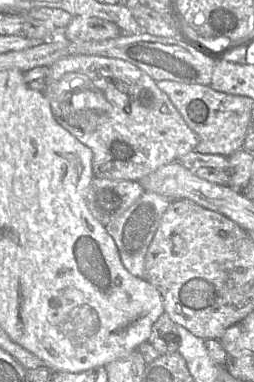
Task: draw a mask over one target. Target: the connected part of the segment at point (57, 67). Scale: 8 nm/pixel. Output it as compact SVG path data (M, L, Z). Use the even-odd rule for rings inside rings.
M73 55L59 59L48 66L43 93L50 102L56 121L92 150L92 169L96 178L138 181L158 168L178 161L199 143L198 135L188 127L157 82L122 59L98 55ZM58 82L65 89L67 99L68 93L73 97L74 91L84 92L86 87L102 93L111 104L111 123L107 111L91 111L90 105L82 105L83 101L71 102L73 111L79 113L79 119L69 118L70 128L60 117L55 102L54 93L59 96Z

